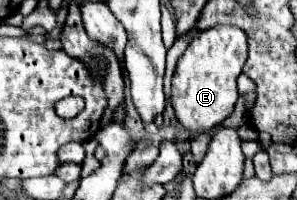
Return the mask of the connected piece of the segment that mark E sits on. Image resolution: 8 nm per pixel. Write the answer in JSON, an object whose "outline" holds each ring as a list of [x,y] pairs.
{"outline":[[[218,25],[216,29],[200,31],[178,59],[172,79],[172,107],[178,123],[188,131],[210,131],[220,125],[232,111],[238,99],[236,79],[242,73],[248,55],[248,37],[240,27]]]}

